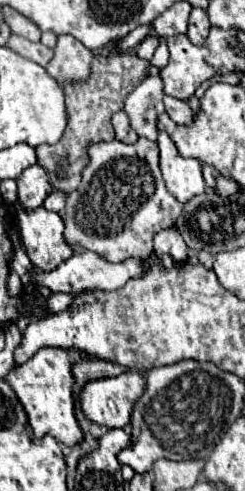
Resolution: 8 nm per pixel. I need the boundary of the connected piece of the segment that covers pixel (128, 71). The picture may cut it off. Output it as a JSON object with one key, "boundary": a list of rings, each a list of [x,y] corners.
{"boundary":[[[133,52],[115,54],[109,58],[95,56],[91,66],[91,78],[87,82],[75,82],[67,84],[63,88],[65,92],[65,106],[67,106],[67,128],[57,144],[41,144],[35,148],[37,152],[37,164],[45,168],[49,174],[49,182],[53,190],[61,190],[63,194],[71,194],[79,182],[81,172],[89,162],[87,148],[101,140],[113,140],[115,132],[111,130],[111,114],[119,112],[123,108],[123,98],[149,76],[149,62],[141,60]]]}

